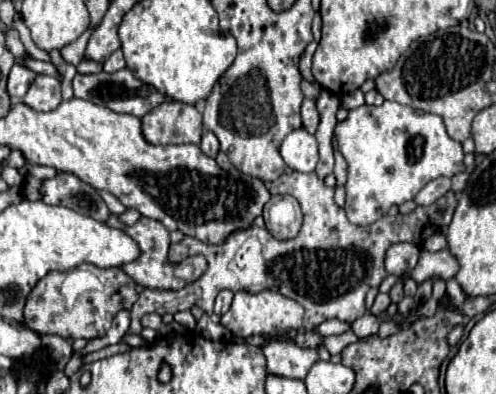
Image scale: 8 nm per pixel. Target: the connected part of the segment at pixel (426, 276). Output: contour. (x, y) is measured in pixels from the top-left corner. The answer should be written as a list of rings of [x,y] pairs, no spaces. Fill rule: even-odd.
[[[443,248],[439,252],[421,252],[419,264],[413,268],[411,276],[417,280],[417,284],[425,280],[451,280],[459,272],[459,262],[451,254],[449,248]]]

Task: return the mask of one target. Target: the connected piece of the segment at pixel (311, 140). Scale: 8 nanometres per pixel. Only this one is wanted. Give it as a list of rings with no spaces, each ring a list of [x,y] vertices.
[[[305,128],[293,130],[285,136],[281,142],[281,158],[291,170],[297,172],[313,172],[315,164],[319,160],[317,156],[317,140],[313,134],[309,134]]]

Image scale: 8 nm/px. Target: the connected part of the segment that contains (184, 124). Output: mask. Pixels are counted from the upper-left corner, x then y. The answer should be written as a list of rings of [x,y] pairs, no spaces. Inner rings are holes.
[[[167,100],[143,118],[143,136],[151,144],[201,144],[203,118],[195,106]]]

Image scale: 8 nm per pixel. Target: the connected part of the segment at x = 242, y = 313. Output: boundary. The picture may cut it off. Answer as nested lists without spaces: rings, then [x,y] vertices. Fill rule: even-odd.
[[[263,290],[259,294],[249,292],[237,292],[233,298],[231,308],[221,316],[221,324],[231,330],[235,336],[257,336],[257,334],[277,334],[287,332],[293,328],[303,328],[303,306],[299,306],[295,300],[281,296],[279,292]]]

